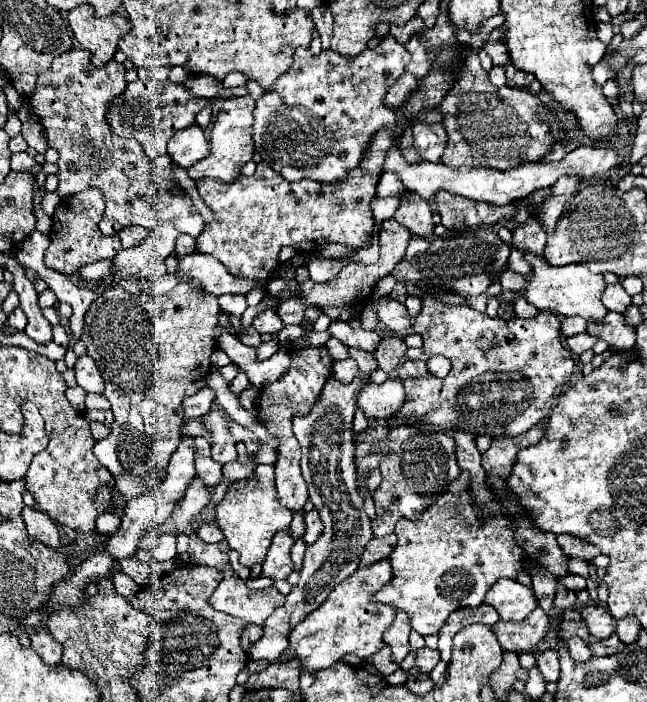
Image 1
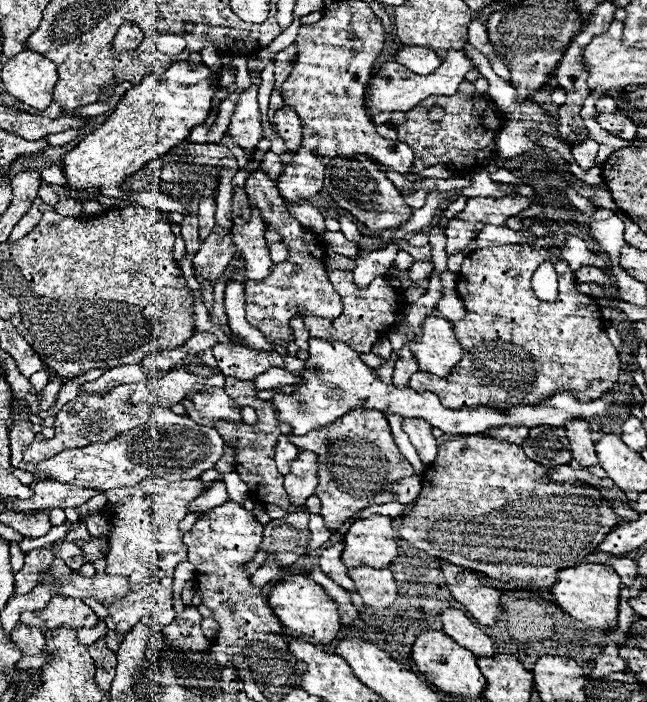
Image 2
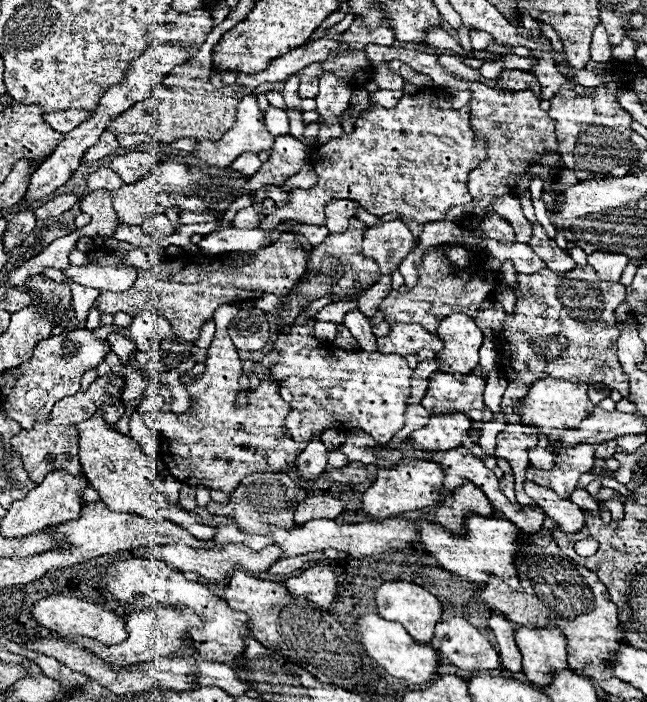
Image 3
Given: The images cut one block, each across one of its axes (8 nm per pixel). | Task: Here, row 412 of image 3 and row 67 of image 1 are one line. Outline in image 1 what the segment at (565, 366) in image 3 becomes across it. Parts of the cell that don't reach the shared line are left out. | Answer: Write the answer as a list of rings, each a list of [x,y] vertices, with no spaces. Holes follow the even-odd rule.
[[[512,64],[504,66],[506,68],[506,78],[508,78],[508,86],[510,88],[528,88],[528,84],[534,80],[534,76],[530,72],[522,72],[518,68],[514,68]]]

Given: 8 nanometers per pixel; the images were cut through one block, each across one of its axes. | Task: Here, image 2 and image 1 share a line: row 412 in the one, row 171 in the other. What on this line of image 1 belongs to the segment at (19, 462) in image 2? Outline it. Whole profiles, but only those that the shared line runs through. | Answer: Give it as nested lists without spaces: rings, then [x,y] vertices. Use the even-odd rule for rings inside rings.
[[[26,152],[14,154],[12,156],[12,170],[20,170],[20,172],[28,172],[36,166],[36,160],[32,156],[28,156]]]

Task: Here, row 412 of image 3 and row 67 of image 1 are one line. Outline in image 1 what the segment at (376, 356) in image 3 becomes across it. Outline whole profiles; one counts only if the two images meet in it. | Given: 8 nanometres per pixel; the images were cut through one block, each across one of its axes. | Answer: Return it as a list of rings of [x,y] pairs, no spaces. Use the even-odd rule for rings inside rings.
[[[390,34],[374,50],[364,50],[358,56],[342,56],[330,50],[322,50],[318,56],[310,50],[294,52],[290,68],[278,78],[276,86],[256,100],[254,108],[254,142],[256,152],[266,164],[270,164],[278,174],[290,182],[304,178],[316,182],[340,182],[346,178],[350,168],[360,164],[366,146],[382,128],[394,128],[396,110],[384,106],[384,94],[388,88],[404,74],[406,64],[410,62],[410,52],[396,42]]]

